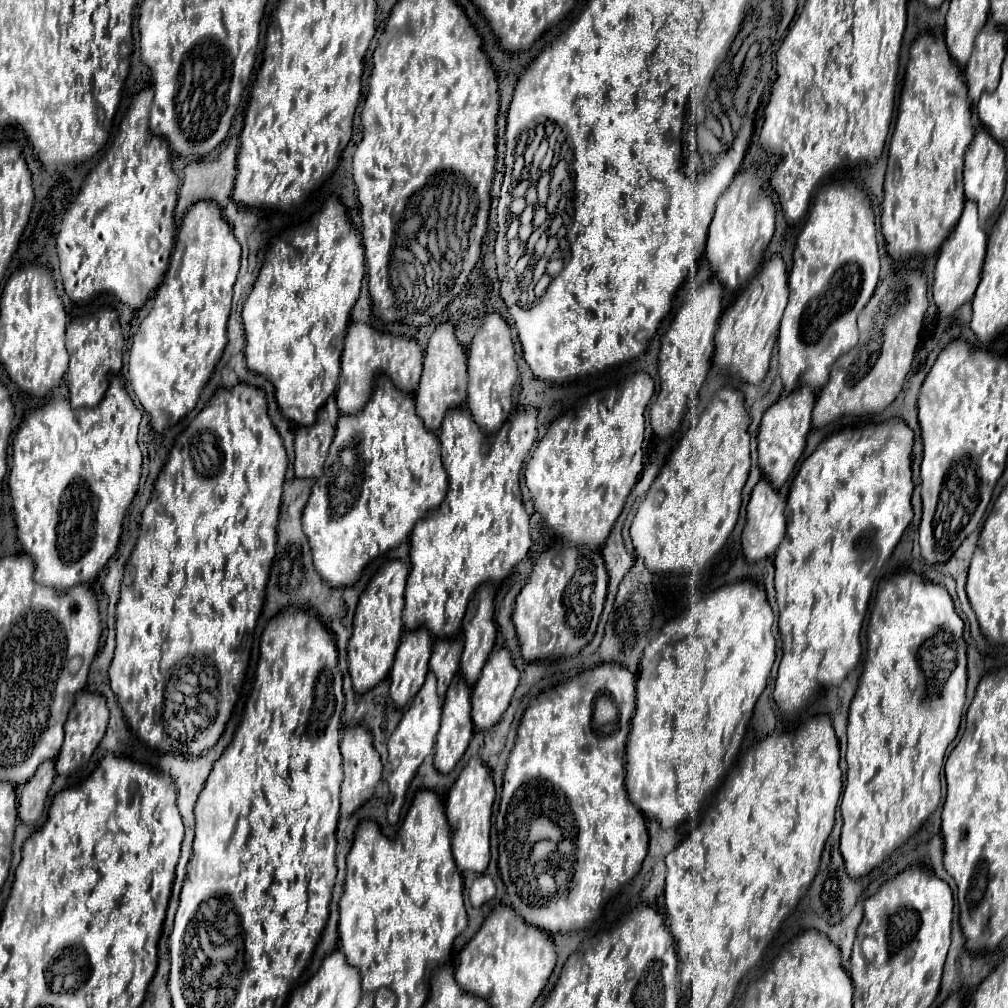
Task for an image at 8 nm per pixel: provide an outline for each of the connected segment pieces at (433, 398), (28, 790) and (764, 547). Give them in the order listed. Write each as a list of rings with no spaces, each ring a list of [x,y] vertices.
[[[450,320],[442,322],[442,324],[436,326],[434,334],[428,340],[428,348],[424,352],[422,378],[420,378],[418,390],[414,394],[418,416],[424,420],[426,428],[436,432],[440,428],[440,424],[442,424],[442,416],[446,414],[446,410],[464,404],[464,400],[466,400],[466,382],[468,382],[466,350],[456,340],[454,324]]]
[[[46,760],[44,764],[38,766],[36,774],[22,786],[18,798],[18,818],[24,824],[32,824],[42,816],[44,802],[54,776],[56,776],[54,760]]]
[[[762,478],[754,490],[752,490],[752,498],[748,502],[748,516],[746,516],[746,526],[742,532],[742,550],[744,550],[744,558],[748,562],[756,562],[762,558],[770,558],[774,556],[778,544],[782,542],[784,530],[786,530],[786,518],[784,518],[784,504],[786,498],[780,496],[780,492],[776,488],[772,488],[772,484]]]

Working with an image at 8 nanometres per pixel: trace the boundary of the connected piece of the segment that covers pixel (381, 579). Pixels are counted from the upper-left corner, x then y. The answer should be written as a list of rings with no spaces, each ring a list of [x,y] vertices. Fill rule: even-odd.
[[[392,560],[368,582],[366,590],[358,600],[354,614],[354,634],[348,644],[348,670],[356,694],[372,690],[378,682],[382,682],[388,676],[392,668],[394,652],[398,648],[398,640],[404,630],[402,610],[404,610],[404,590],[408,576],[410,576],[410,564],[404,560]]]

